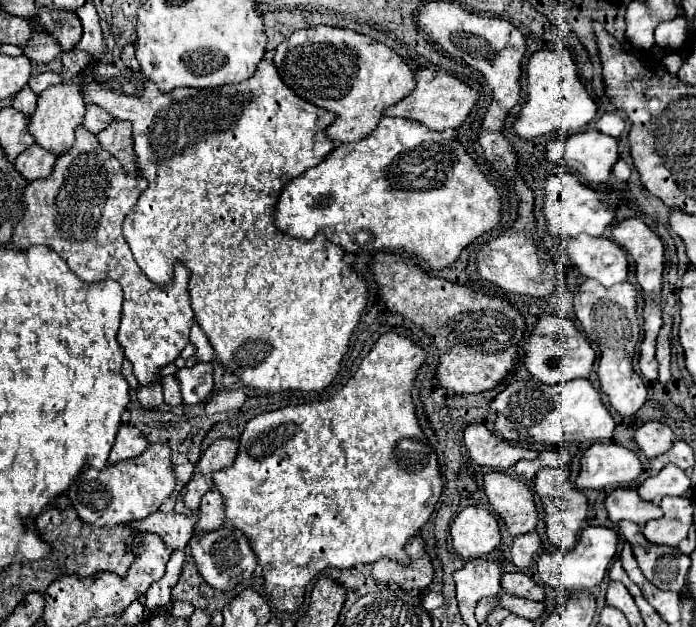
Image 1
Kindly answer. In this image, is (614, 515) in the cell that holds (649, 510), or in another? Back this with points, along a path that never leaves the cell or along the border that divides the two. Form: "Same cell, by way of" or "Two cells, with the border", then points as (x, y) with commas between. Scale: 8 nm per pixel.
Same cell, by way of (631, 513)

